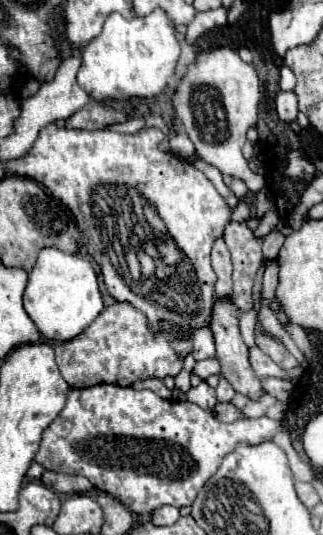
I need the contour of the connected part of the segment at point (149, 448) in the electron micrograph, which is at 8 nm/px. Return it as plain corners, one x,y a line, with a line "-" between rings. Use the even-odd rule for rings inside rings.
96,384
96,386
90,386
90,388
74,388
68,392
68,402
64,406
64,410
56,416
56,420
44,430
42,434
42,442
40,442
40,450
36,454
36,462
42,464
46,470
54,470
54,472
64,472
64,474
80,474
80,476
86,476
96,490
100,492
106,492
118,500
122,500
122,504
126,504
126,508
130,508
130,512
134,514
152,514
156,508
164,506
164,504
172,504
176,508
182,508
182,506
192,506
198,490
204,486
204,482
216,474
218,466
222,464
224,456
230,454
238,444
262,444
266,440
272,440
274,434
278,430
278,420
272,420
268,416
262,416
262,418
256,418
256,420
236,420
232,424
224,424
220,422
214,412
210,410
204,410
188,400
162,400
158,394
154,394
152,390
134,390
134,388
122,388
122,386
114,386
114,384

